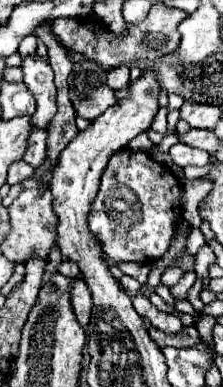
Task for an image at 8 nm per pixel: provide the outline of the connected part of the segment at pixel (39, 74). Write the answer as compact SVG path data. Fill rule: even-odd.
M36 55L24 59L22 71L24 71L24 83L36 99L36 113L32 115L32 125L48 129L46 123L50 123L56 111L54 73L50 71L48 61L40 61Z

